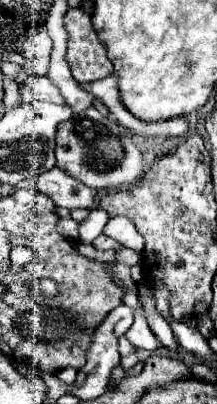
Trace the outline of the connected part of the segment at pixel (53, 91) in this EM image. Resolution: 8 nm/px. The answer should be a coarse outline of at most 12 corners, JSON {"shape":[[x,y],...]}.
{"shape":[[27,77],[19,85],[21,103],[65,103],[47,77]]}

